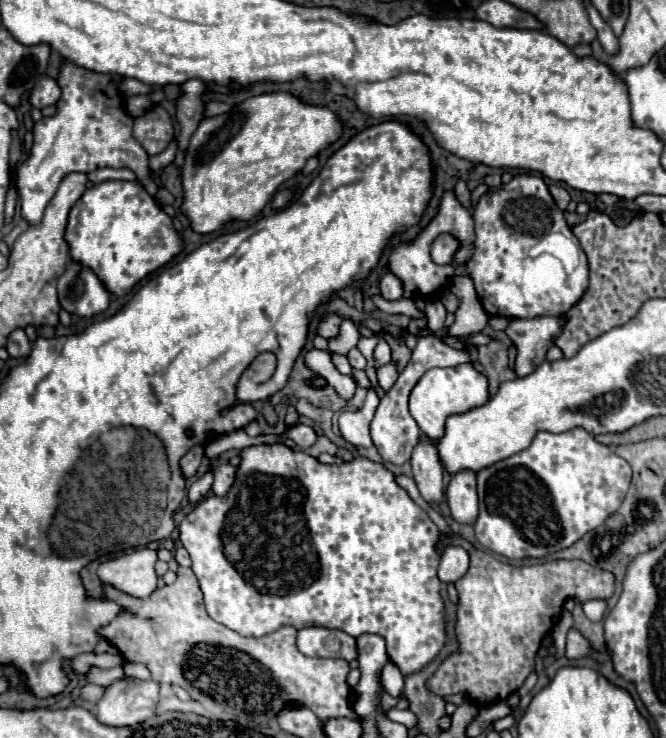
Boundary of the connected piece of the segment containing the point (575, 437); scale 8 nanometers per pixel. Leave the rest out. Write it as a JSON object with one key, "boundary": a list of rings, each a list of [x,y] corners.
{"boundary":[[[575,428],[561,434],[539,432],[531,446],[511,458],[505,458],[481,472],[477,472],[477,492],[479,492],[479,518],[475,522],[477,540],[507,558],[541,558],[553,554],[561,548],[571,546],[589,530],[611,516],[623,502],[631,482],[629,464],[617,456],[609,446],[599,444],[593,434],[583,428]]]}

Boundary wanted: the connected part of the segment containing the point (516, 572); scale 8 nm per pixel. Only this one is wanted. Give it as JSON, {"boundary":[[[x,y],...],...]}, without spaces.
{"boundary":[[[441,532],[439,550],[447,546],[463,546],[471,556],[471,566],[467,574],[455,582],[459,592],[457,638],[461,652],[447,658],[427,682],[429,690],[439,696],[467,692],[469,698],[479,704],[505,700],[535,668],[537,648],[541,646],[543,636],[555,628],[567,598],[579,598],[581,602],[591,598],[607,600],[615,592],[613,572],[595,568],[583,560],[511,566],[477,550],[459,534],[447,536]]]}

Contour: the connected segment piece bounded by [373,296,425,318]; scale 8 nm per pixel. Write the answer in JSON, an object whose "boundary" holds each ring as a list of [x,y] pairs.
{"boundary":[[[373,296],[373,302],[377,304],[379,310],[387,312],[387,314],[405,314],[409,318],[425,318],[425,312],[419,310],[415,306],[413,300],[407,300],[407,298],[401,298],[401,300],[395,300],[395,302],[389,302],[381,296]]]}

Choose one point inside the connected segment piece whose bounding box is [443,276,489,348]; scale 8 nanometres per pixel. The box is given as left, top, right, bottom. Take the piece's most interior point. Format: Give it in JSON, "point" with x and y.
{"point":[470,317]}

